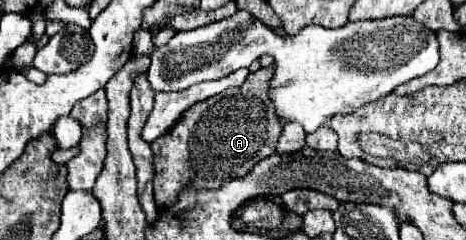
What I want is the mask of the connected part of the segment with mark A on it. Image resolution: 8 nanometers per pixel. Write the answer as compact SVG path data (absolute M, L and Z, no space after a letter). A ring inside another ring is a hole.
M262 67L250 73L240 87L192 105L166 135L152 141L156 167L154 201L160 209L174 205L184 185L192 189L218 189L230 179L244 177L260 159L274 153L282 123L268 97L272 73L272 67Z

